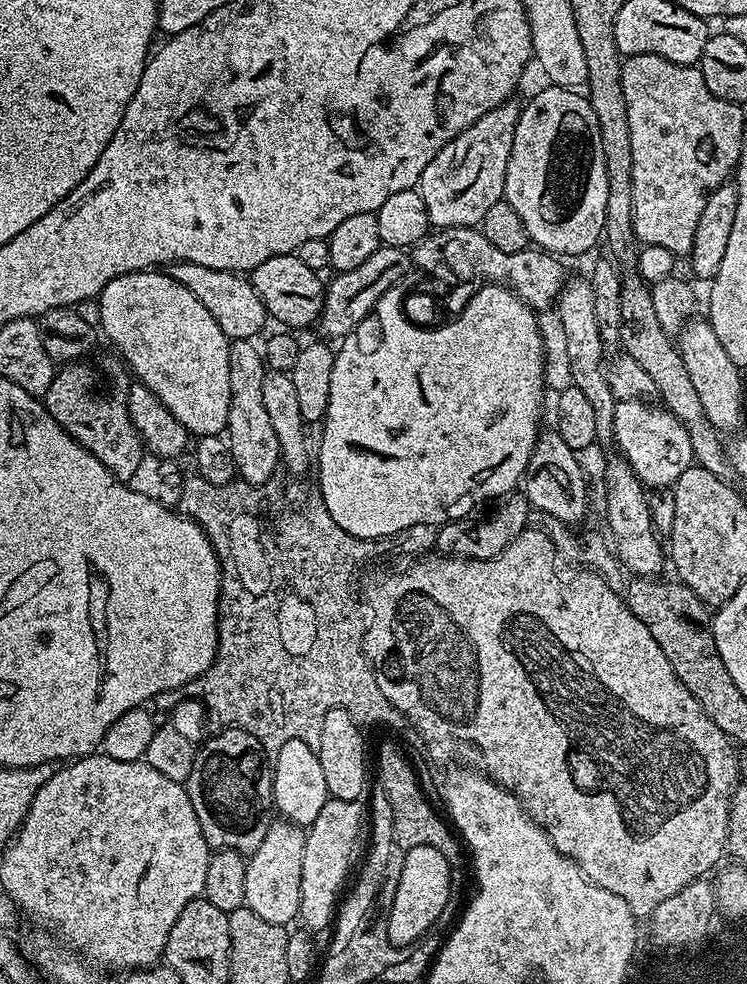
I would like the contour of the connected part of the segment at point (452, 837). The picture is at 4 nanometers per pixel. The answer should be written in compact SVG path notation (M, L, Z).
M390 740L381 744L378 758L374 760L374 768L378 770L377 787L381 788L389 802L391 818L394 821L394 834L398 846L404 851L415 848L414 842L430 842L434 850L438 850L442 858L447 860L451 868L451 879L465 877L463 864L466 864L466 854L453 829L436 814L435 810L426 800L426 796L418 784L418 776L403 753L403 748Z

